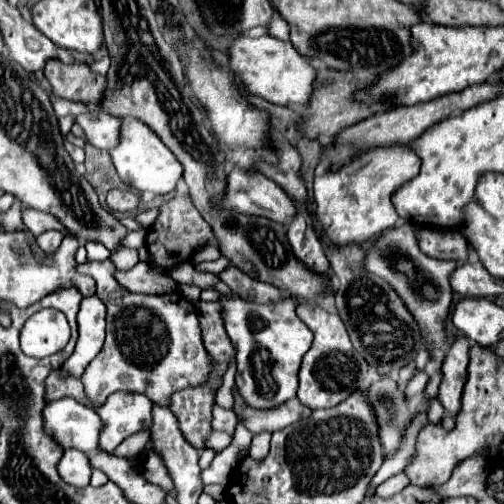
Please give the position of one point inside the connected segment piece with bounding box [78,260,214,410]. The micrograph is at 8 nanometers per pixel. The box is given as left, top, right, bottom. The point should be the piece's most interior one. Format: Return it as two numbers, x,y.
153,345

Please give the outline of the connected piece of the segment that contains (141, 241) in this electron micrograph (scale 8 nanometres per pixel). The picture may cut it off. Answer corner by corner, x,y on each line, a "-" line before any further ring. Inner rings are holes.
142,230
129,232
122,241
123,247
139,249
145,245
146,232

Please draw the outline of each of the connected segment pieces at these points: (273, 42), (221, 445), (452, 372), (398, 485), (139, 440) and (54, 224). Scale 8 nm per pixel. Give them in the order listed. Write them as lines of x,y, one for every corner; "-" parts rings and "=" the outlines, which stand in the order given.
268,34
258,38
236,38
230,46
230,70
232,74
238,74
240,80
246,84
246,92
258,94
278,106
306,106
310,102
312,86
316,80
316,68
310,66
306,56
294,50
292,42
282,42
=
212,432
210,438
206,438
206,448
220,454
224,448
230,446
230,434
226,432
=
460,336
456,342
450,346
444,364
442,364
442,384
440,384
440,394
438,400
440,404
456,416
460,412
460,398
462,398
462,388
466,384
466,368
468,368
468,350
470,342
468,338
=
396,474
396,476
388,478
386,482
382,482
382,484
376,488
376,494
378,494
378,496
384,496
384,498
390,498
390,496
402,492
406,484
410,484
408,476
406,476
406,474
=
150,428
138,432
138,434
132,434
130,438
126,438
116,450
114,454
116,456
134,456
134,454
140,454
146,450
146,444
150,440
=
28,206
22,208
22,214
24,214
24,224
32,230
34,236
40,234
42,230
62,230
66,236
70,236
70,234
64,230
64,226
62,226
52,214
46,214
46,212
28,208

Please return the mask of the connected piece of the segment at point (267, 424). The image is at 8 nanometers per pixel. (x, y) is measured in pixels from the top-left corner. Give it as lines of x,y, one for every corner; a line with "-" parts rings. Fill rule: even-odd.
236,386
232,388
232,394
234,394
234,408
232,410
236,412
240,422
252,434
282,430
282,428
298,422
304,414
308,414
308,410
298,402
298,398
292,398
292,400
284,402
282,406
274,406
274,410
254,410
252,406
246,406
242,402
242,398
238,398

